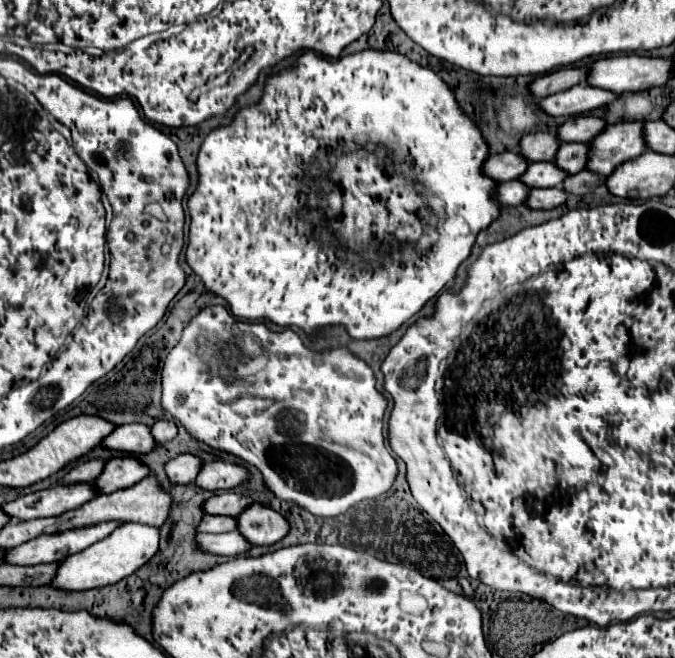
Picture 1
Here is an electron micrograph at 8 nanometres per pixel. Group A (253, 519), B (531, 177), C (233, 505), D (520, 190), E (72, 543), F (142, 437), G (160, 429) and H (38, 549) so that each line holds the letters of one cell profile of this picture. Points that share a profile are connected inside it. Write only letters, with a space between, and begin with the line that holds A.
A
B
C
D
E H
F
G

